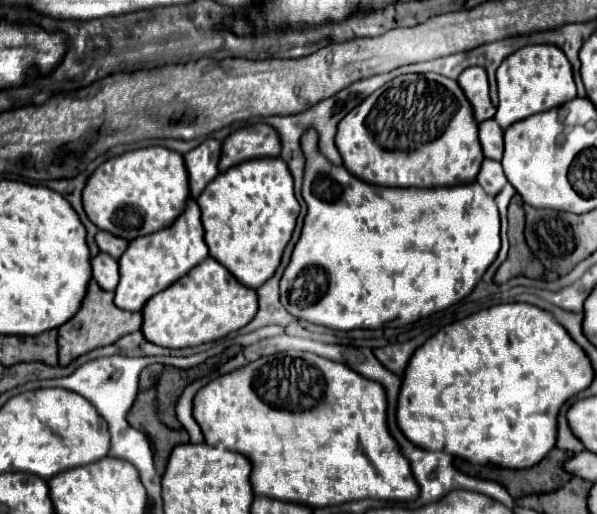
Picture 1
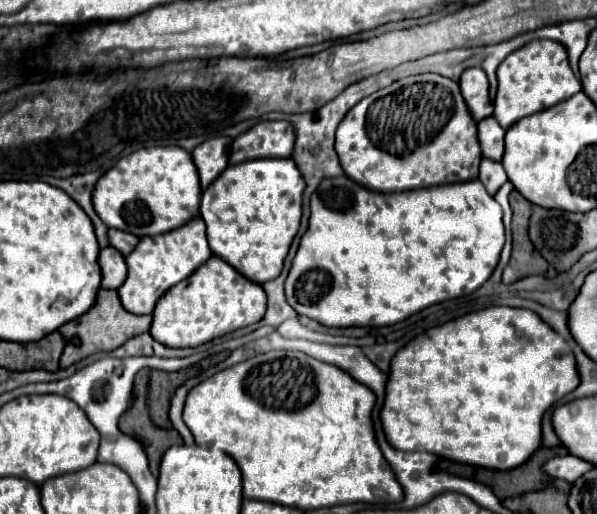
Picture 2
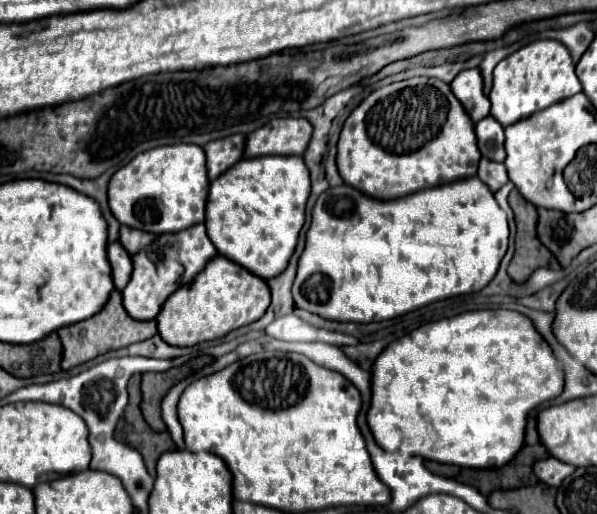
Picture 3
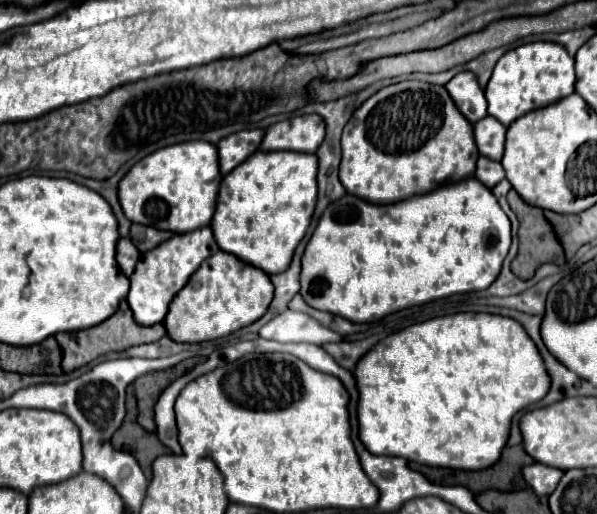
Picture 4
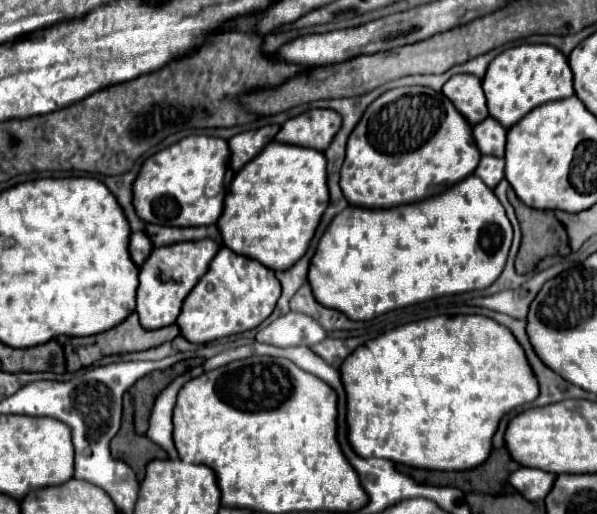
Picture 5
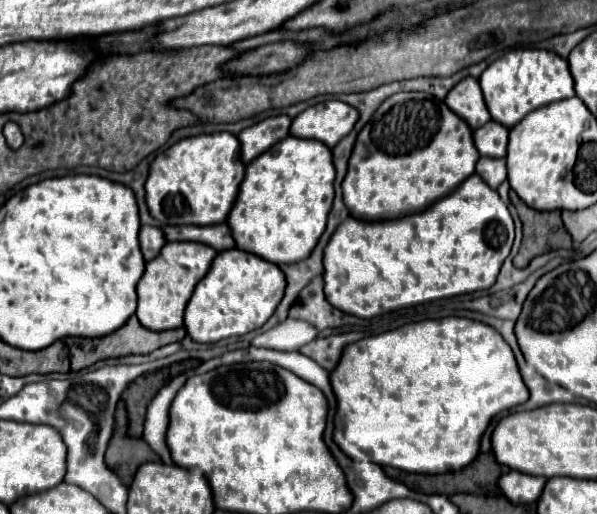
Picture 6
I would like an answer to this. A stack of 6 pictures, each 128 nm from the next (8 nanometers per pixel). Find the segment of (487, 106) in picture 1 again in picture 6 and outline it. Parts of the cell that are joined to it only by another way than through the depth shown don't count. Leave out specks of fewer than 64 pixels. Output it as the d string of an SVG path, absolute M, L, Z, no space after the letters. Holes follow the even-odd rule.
M468 76L460 80L446 96L444 100L456 114L460 114L472 130L480 128L480 124L486 124L490 120L490 112L484 104L482 90L476 78Z

